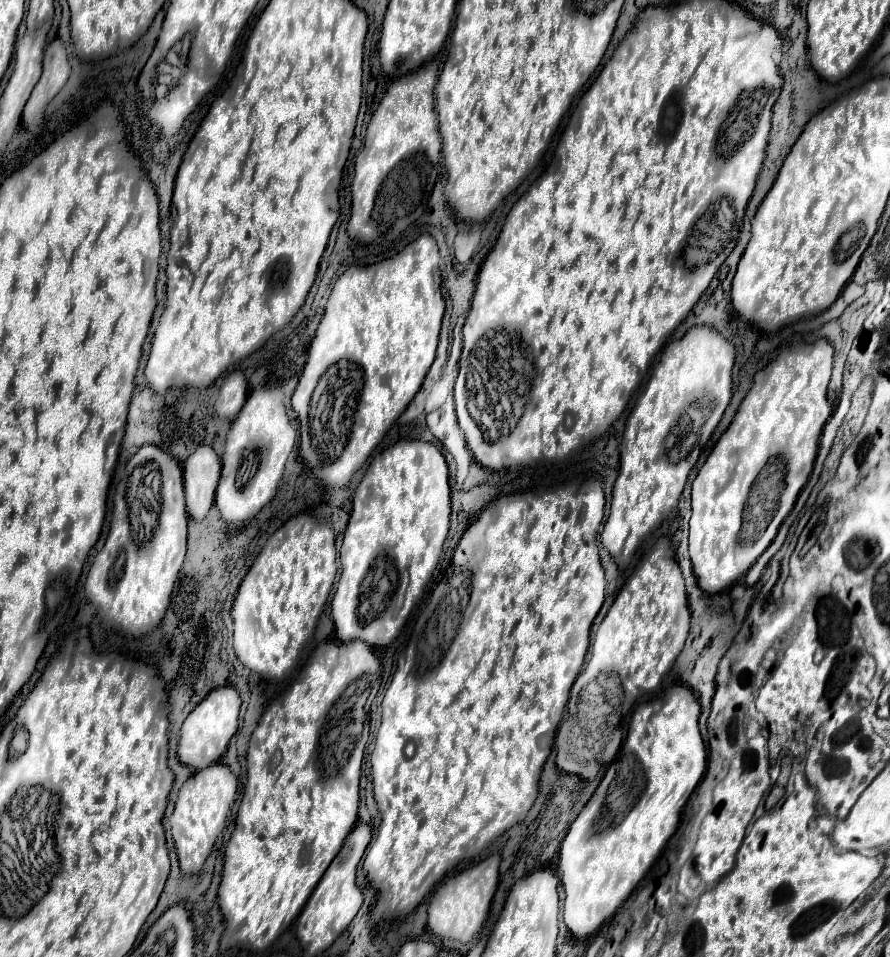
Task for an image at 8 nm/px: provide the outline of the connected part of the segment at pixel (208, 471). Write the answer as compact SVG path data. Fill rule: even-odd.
M198 447L184 461L184 495L186 511L192 519L202 521L214 503L214 491L220 477L220 457L212 447Z

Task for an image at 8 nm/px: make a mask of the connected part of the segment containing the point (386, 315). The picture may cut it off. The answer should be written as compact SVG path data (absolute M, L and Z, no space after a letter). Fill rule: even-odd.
M420 235L394 257L368 267L350 267L334 283L324 317L310 343L306 367L292 395L292 409L300 421L300 455L324 485L334 489L346 487L350 477L364 465L390 425L418 393L436 357L440 323L444 317L438 263L440 255L436 241L430 235ZM344 415L352 415L352 421L344 421Z

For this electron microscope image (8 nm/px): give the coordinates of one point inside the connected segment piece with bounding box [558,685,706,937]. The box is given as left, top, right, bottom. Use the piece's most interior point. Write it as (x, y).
(618, 835)

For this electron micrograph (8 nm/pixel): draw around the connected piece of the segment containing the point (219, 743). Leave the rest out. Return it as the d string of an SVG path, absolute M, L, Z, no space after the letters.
M224 685L224 687L212 689L204 697L204 701L188 715L188 719L182 725L182 731L180 731L180 749L178 749L180 761L184 765L196 769L196 771L216 763L224 755L224 751L228 747L228 741L232 739L232 735L238 729L240 705L242 705L242 701L240 701L240 695L238 695L238 691L234 687Z

